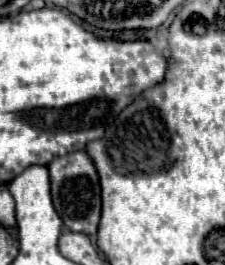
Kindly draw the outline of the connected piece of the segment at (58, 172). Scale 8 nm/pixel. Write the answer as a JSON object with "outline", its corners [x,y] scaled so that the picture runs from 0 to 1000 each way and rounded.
{"outline":[[[329,570],[320,585],[284,585],[267,600],[231,600],[213,615],[222,691],[231,691],[231,766],[267,826],[311,872],[356,872],[382,887],[427,887],[444,842],[444,668],[436,645],[382,570]]]}

